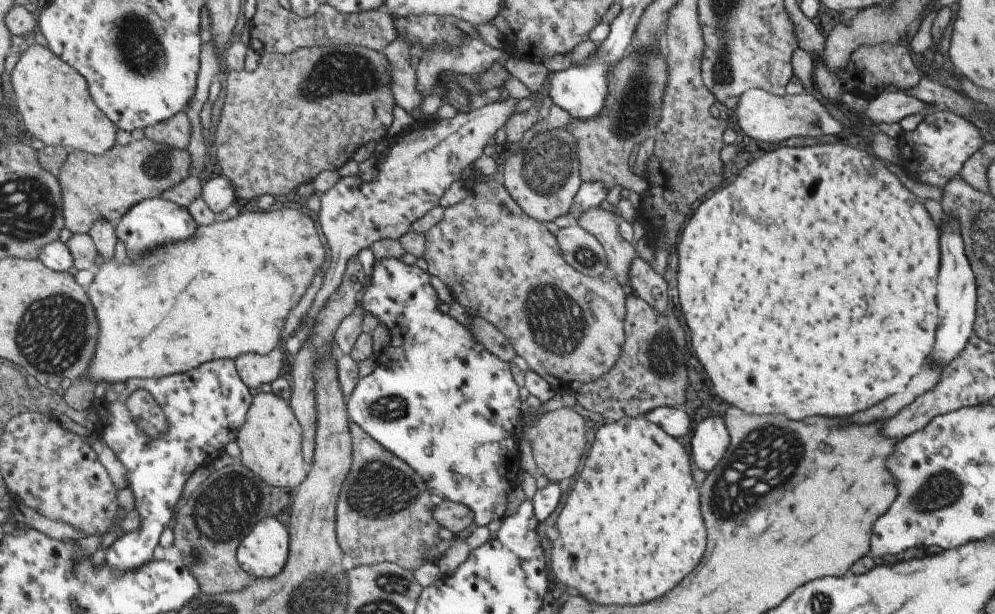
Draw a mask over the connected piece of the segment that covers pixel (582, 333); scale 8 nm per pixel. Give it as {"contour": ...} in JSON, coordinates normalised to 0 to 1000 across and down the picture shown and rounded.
{"contour":[[[476,293],[476,313],[467,319],[464,329],[450,339],[446,339],[445,352],[441,362],[438,362],[428,379],[426,379],[427,407],[424,420],[429,428],[429,443],[435,446],[446,459],[452,471],[455,492],[459,492],[469,513],[473,516],[483,516],[489,524],[492,524],[516,565],[520,580],[524,580],[528,586],[532,603],[542,606],[546,612],[554,612],[558,619],[562,619],[567,635],[578,635],[582,629],[587,629],[591,622],[600,619],[605,609],[608,609],[620,586],[625,560],[627,559],[627,485],[629,472],[615,450],[615,446],[607,443],[601,451],[593,451],[581,445],[577,436],[574,436],[565,419],[565,410],[561,404],[559,388],[552,379],[548,365],[530,352],[520,331],[512,319],[512,314],[507,308],[505,300],[501,300],[494,293],[480,298]]]}

